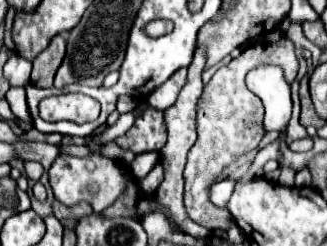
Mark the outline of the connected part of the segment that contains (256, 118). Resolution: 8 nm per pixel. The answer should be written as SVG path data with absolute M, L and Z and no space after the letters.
M283 36L279 42L247 46L235 60L231 60L227 66L215 72L215 76L203 88L203 94L197 102L197 142L193 144L185 166L185 208L193 222L209 230L229 230L235 226L235 220L231 218L231 214L227 214L227 210L211 204L209 200L211 186L215 184L223 168L227 168L237 158L257 148L257 144L265 136L263 102L245 86L245 74L261 64L279 64L281 68L285 68L285 80L291 84L299 68L291 40Z

